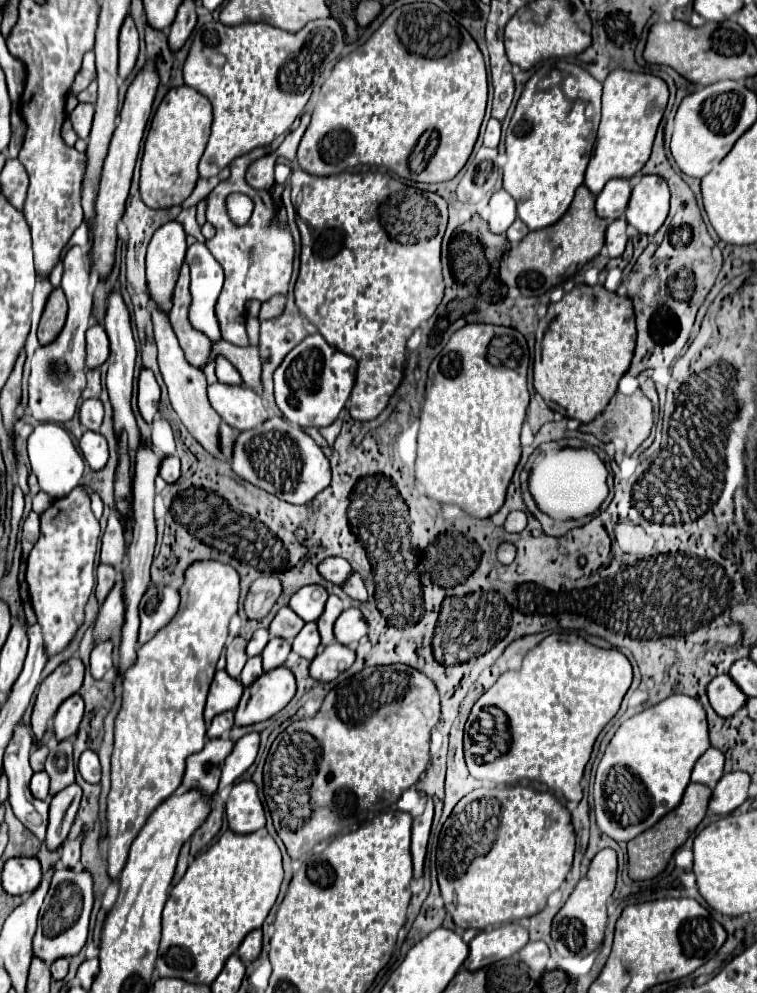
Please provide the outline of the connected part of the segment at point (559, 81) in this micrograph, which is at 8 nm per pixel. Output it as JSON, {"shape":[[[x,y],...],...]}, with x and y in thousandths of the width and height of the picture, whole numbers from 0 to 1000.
{"shape":[[[744,65],[717,67],[694,84],[667,138],[670,164],[664,166],[664,190],[683,200],[683,217],[701,233],[736,225],[752,210],[760,190],[770,184],[794,118],[794,84],[762,65]]]}

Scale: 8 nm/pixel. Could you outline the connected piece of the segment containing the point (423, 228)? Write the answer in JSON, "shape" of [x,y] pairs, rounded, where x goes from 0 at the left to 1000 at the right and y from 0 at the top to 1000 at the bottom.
{"shape":[[[392,168],[382,182],[398,233],[398,269],[390,285],[390,307],[421,331],[432,345],[472,362],[472,384],[458,412],[466,422],[490,424],[511,410],[517,398],[532,384],[538,341],[575,315],[585,301],[583,241],[590,231],[590,202],[577,194],[540,188],[503,172],[413,178]]]}

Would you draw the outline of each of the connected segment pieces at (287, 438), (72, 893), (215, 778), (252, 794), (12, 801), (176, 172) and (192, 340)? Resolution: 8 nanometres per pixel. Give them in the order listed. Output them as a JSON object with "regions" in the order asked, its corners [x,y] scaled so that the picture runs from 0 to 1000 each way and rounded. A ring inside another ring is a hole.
{"regions":[[[[358,420],[345,428],[345,434],[332,432],[316,436],[308,452],[308,474],[387,509],[408,507],[437,484],[435,464],[424,450],[398,430],[379,426],[374,420]]],[[[78,875],[70,881],[62,905],[54,913],[54,936],[49,936],[44,946],[44,964],[54,966],[57,970],[67,972],[70,968],[81,964],[96,964],[102,962],[112,948],[118,938],[118,921],[123,913],[123,885],[115,877],[94,877],[94,875]]],[[[303,742],[273,744],[271,752],[247,764],[247,776],[236,799],[250,795],[266,795],[268,801],[281,801],[289,791],[292,774],[300,760],[308,756],[308,746]]],[[[334,787],[308,791],[300,805],[300,827],[310,839],[334,839],[350,833],[350,817]]],[[[25,730],[20,734],[20,740],[15,742],[15,748],[9,750],[9,756],[7,756],[7,762],[4,762],[4,774],[7,774],[7,780],[9,780],[9,787],[12,787],[12,805],[9,809],[15,811],[20,823],[49,843],[49,845],[59,845],[59,837],[62,837],[62,819],[65,819],[65,809],[62,807],[52,807],[41,801],[38,797],[38,784],[44,780],[44,774],[38,770],[38,758],[44,754],[44,748],[41,748],[41,736],[36,730]]],[[[239,86],[221,92],[207,108],[186,160],[186,198],[199,210],[239,206],[263,180],[260,164],[271,152],[281,122],[280,106],[258,90]]],[[[239,269],[239,287],[234,287],[234,343],[239,345],[239,351],[244,355],[244,362],[266,370],[276,360],[276,341],[252,329],[250,325],[250,307],[252,307],[252,295],[250,295],[250,269]]]]}

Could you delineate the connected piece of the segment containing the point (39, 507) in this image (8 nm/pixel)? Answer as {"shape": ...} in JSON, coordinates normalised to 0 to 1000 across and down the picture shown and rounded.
{"shape":[[[52,494],[52,496],[44,501],[44,515],[46,515],[49,519],[54,519],[67,507],[70,507],[70,503],[67,503],[62,496]]]}

